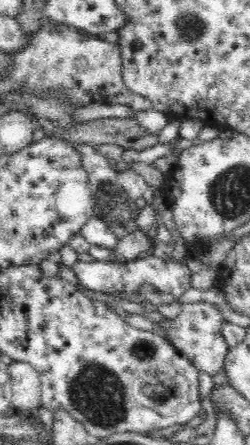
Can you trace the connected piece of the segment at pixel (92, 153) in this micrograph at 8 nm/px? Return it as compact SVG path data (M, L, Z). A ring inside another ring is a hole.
M73 144L78 149L81 165L87 171L89 190L94 201L93 215L100 218L108 226L108 229L117 237L122 239L139 229L136 219L140 215L140 209L119 184L118 172L107 164L107 158L101 154L96 146Z

